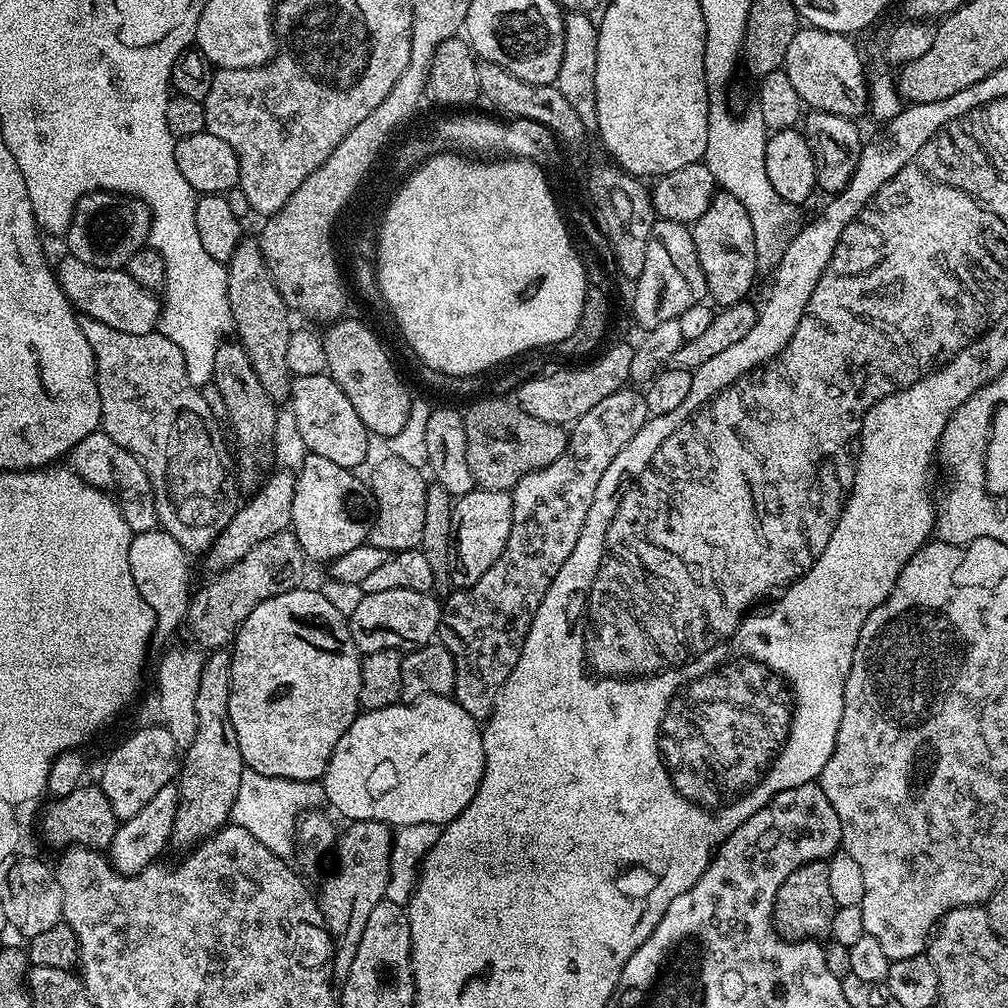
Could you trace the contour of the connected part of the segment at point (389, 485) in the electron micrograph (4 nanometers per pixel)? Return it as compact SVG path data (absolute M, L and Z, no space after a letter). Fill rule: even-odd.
M388 454L385 457L385 460L378 461L372 468L372 496L376 499L376 521L367 529L366 540L378 550L391 554L419 548L422 542L422 526L426 523L426 494L430 484L429 481L424 481L425 473L421 469L402 462L394 455Z

